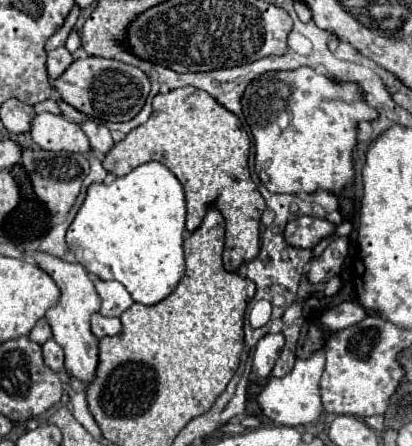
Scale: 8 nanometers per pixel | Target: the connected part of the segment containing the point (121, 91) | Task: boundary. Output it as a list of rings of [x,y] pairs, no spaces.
[[[81,58],[75,60],[57,80],[55,88],[61,100],[75,106],[79,112],[101,122],[129,122],[135,118],[149,96],[149,78],[143,70],[109,58]]]

